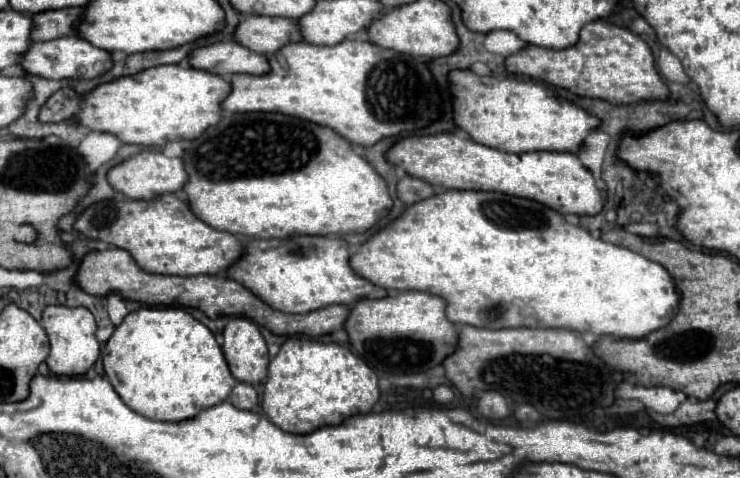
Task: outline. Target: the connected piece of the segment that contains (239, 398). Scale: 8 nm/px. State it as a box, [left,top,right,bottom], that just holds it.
[229,383,259,409]

